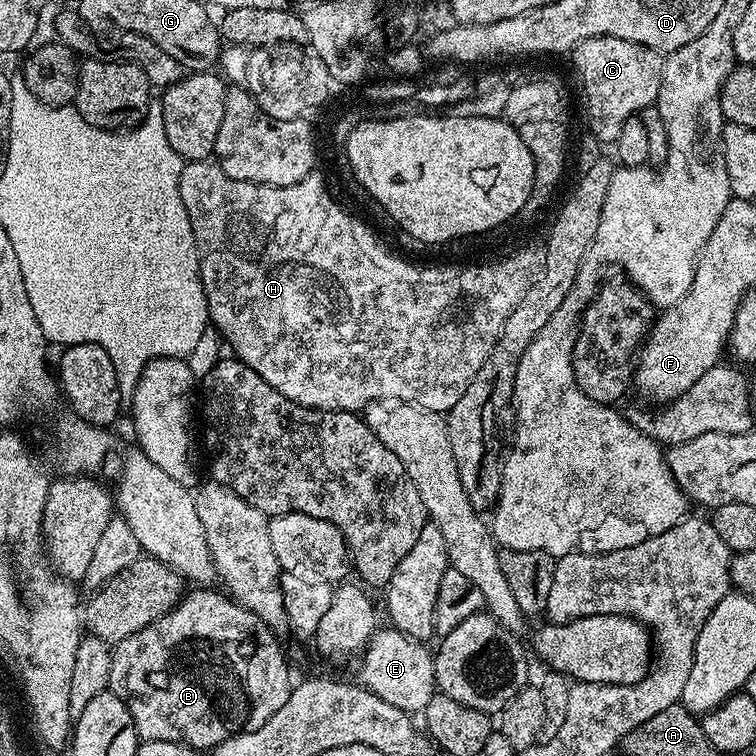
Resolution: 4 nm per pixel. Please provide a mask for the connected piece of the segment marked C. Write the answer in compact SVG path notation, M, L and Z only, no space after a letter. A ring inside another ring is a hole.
M595 36L580 40L570 59L584 83L591 135L608 146L615 145L623 124L632 116L639 116L646 106L655 104L662 86L665 57L645 44L626 42L626 38Z

